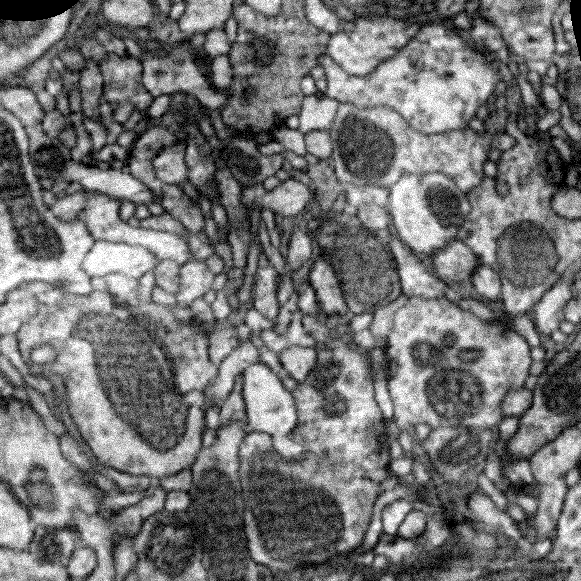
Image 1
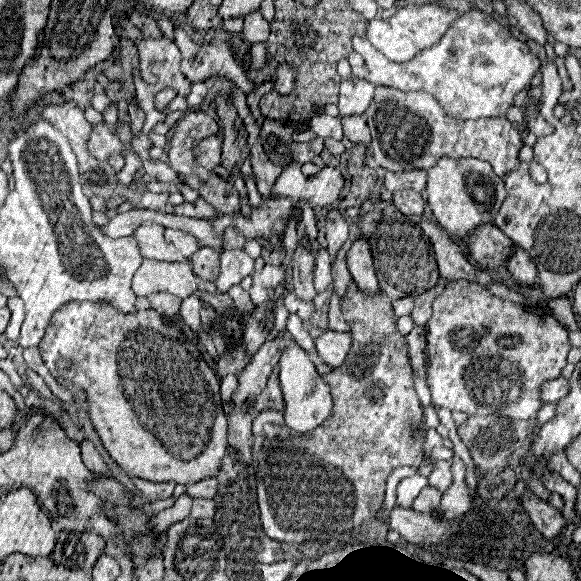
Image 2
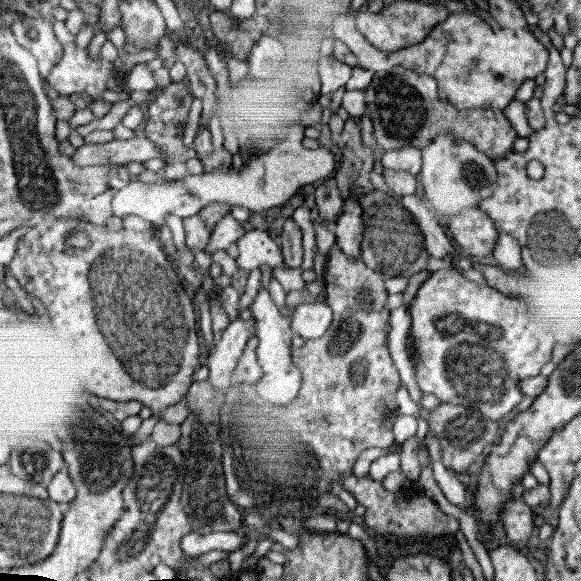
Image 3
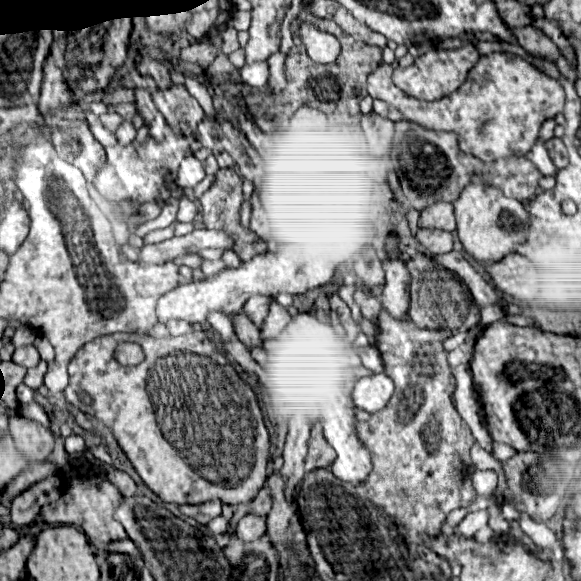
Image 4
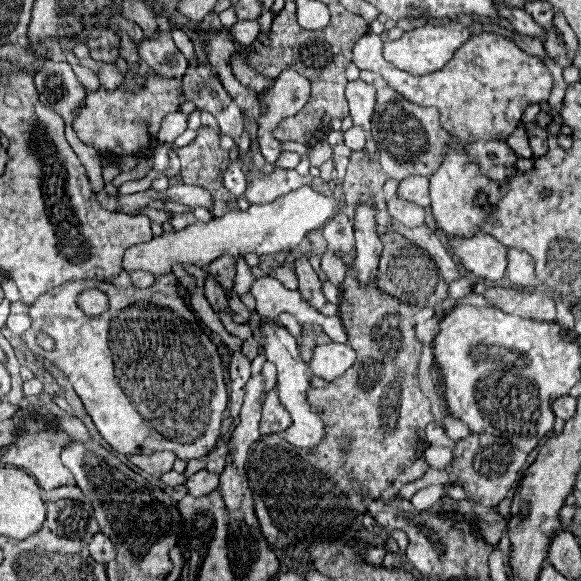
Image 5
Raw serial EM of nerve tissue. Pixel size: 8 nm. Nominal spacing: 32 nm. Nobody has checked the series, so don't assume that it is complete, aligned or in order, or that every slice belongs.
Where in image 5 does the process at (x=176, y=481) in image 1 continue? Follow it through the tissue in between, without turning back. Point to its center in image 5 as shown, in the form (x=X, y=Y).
(x=216, y=463)

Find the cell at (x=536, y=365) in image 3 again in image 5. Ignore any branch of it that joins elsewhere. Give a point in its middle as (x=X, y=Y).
(x=474, y=348)

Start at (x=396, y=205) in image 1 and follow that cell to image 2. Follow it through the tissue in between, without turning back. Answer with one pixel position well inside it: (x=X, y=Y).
(x=462, y=192)

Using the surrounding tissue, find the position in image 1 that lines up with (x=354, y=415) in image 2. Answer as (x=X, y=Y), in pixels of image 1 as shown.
(x=316, y=428)

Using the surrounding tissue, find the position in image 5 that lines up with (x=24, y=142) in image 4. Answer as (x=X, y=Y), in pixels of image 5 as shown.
(x=7, y=82)

